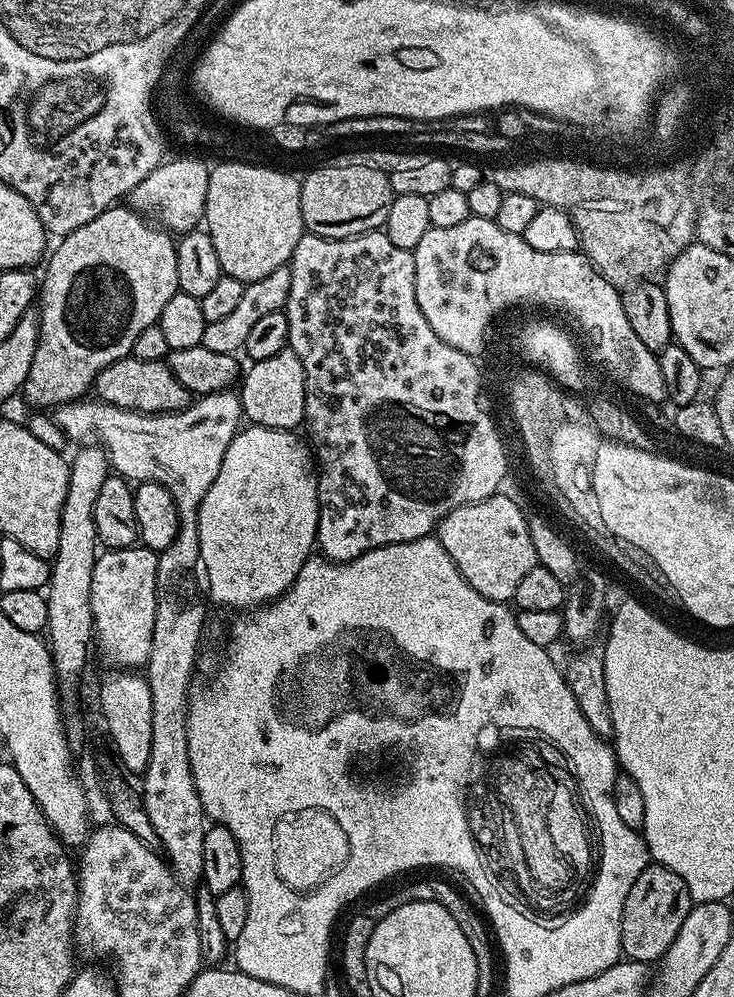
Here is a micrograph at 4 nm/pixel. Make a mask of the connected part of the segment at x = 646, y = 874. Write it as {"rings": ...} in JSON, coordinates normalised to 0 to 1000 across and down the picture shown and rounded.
{"rings":[[[892,865],[884,866],[875,877],[869,877],[869,885],[858,889],[853,909],[847,909],[847,925],[843,927],[846,956],[854,962],[881,968],[898,964],[907,953],[913,953],[924,933],[929,933],[929,925],[935,925],[935,917],[940,917],[944,906],[935,885],[929,885],[918,873]]]}

